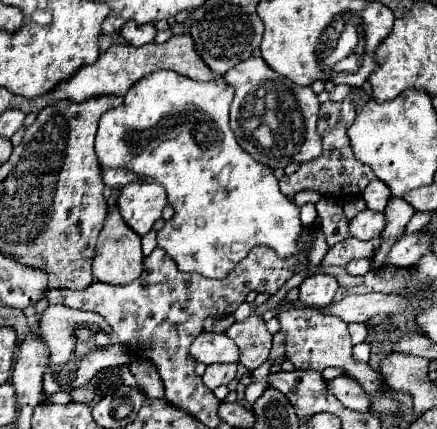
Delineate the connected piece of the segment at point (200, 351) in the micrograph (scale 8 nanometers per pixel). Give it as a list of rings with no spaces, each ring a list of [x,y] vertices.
[[[201,332],[195,338],[195,342],[191,344],[189,352],[191,352],[191,358],[195,362],[203,362],[203,364],[237,362],[239,360],[239,350],[227,334]]]

